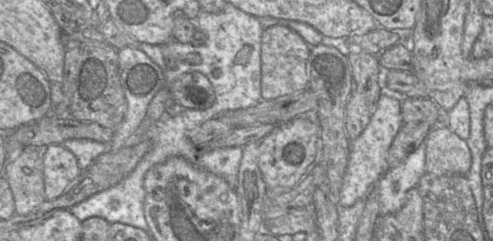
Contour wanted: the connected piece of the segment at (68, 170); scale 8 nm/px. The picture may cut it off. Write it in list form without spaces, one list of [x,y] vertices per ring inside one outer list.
[[[62,144],[43,149],[43,176],[46,200],[61,196],[79,176],[81,170],[75,155]]]

